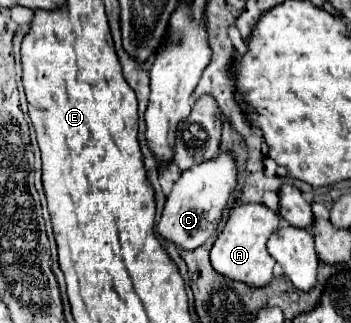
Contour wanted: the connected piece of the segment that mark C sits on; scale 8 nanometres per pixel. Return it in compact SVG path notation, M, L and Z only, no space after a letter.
M222 152L220 156L182 172L182 176L176 180L172 192L166 198L166 206L158 222L160 238L176 244L182 250L194 250L202 246L212 234L216 234L234 186L236 186L236 162L230 152Z

